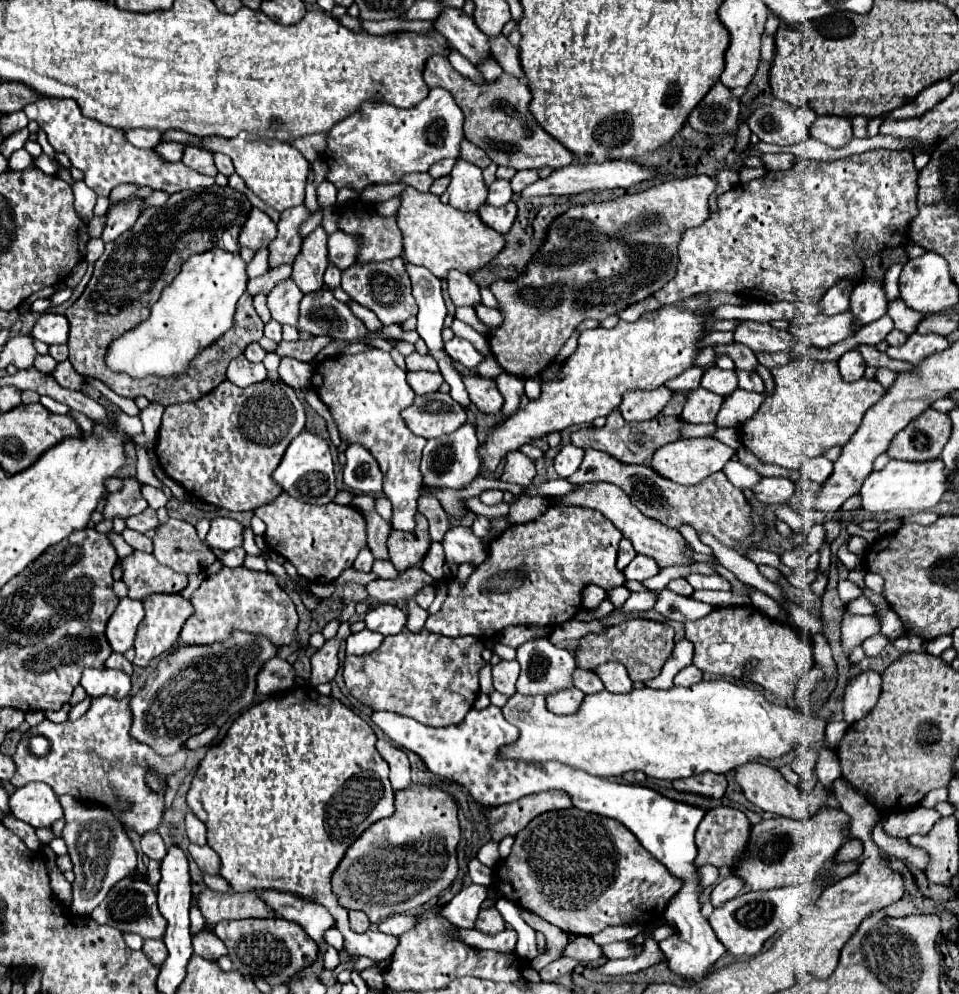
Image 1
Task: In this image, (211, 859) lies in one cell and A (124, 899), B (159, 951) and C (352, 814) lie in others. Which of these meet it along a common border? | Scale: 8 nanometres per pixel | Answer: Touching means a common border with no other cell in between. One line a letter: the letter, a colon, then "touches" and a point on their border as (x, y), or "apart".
A: apart
B: apart
C: touches (218, 857)

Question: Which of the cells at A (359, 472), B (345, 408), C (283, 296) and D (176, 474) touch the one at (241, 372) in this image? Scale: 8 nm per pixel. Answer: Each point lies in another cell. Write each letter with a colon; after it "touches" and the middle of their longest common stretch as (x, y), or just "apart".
A: apart
B: apart
C: apart
D: touches (245, 387)

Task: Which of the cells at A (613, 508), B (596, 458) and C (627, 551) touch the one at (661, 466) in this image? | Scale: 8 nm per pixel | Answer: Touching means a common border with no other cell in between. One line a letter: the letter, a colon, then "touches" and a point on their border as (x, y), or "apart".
A: apart
B: touches (681, 483)
C: apart

